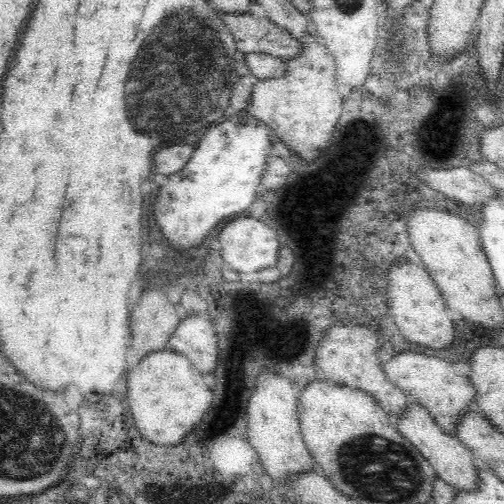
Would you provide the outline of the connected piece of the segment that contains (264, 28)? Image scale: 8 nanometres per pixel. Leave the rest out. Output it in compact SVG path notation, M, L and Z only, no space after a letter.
M224 11L220 12L219 17L232 33L236 48L240 52L260 52L286 60L303 51L302 45L298 44L299 38L280 30L268 17L255 18L250 13Z

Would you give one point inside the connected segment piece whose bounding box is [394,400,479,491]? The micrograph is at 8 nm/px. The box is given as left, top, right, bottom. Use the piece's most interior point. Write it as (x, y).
(452, 461)

